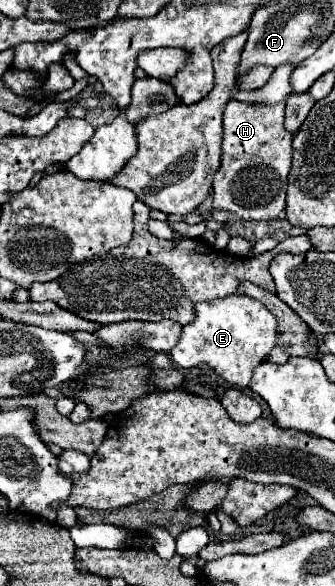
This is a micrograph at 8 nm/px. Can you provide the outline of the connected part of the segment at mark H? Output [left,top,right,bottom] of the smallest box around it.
[213,99,291,219]

